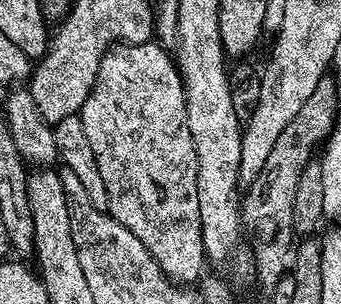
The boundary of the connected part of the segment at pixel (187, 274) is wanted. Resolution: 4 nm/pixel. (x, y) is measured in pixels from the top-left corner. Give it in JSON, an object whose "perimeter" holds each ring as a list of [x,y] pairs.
{"perimeter":[[[156,41],[113,46],[102,57],[102,65],[98,69],[94,89],[90,93],[90,97],[86,97],[86,105],[82,105],[79,116],[82,121],[82,129],[86,129],[86,138],[90,140],[90,149],[94,149],[96,154],[98,169],[102,172],[102,182],[106,184],[108,214],[113,215],[126,229],[130,229],[130,233],[134,233],[134,237],[138,237],[138,241],[142,241],[142,245],[146,245],[146,249],[156,258],[158,265],[167,273],[173,283],[192,285],[196,278],[199,280],[205,274],[203,271],[204,267],[206,268],[202,221],[198,217],[198,157],[194,153],[194,137],[190,137],[190,125],[186,125],[184,82],[180,80],[180,72],[173,56]]]}

